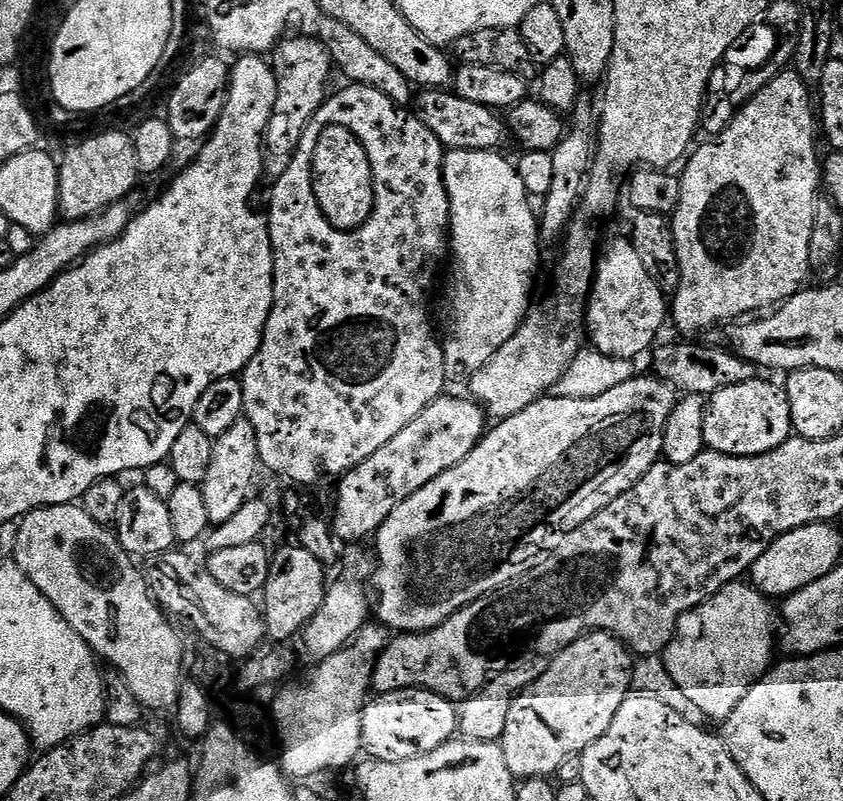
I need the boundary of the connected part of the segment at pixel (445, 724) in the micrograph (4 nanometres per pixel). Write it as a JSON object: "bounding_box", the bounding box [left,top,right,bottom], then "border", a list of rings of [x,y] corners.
{"bounding_box":[362,688,458,762],"border":[[[414,688],[402,692],[386,692],[377,695],[375,698],[369,699],[364,706],[364,714],[362,716],[362,742],[364,743],[363,751],[367,753],[373,760],[381,760],[382,762],[406,762],[407,760],[416,760],[420,756],[426,755],[430,750],[438,750],[438,746],[442,746],[446,741],[453,739],[458,732],[458,708],[453,701],[442,698],[433,692],[427,692],[425,688]]]}

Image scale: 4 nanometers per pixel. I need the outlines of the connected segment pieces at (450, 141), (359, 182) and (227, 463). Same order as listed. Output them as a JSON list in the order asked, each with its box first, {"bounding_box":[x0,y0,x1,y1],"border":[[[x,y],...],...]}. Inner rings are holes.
[{"bounding_box":[414,90,506,151],"border":[[[424,90],[415,97],[414,113],[434,133],[445,149],[497,151],[506,137],[506,124],[493,109],[478,106],[478,102],[466,102],[466,98],[452,90]]]},{"bounding_box":[313,125,375,232],"border":[[[332,125],[322,132],[313,160],[313,178],[319,208],[335,229],[355,232],[369,220],[375,204],[371,153],[352,129]]]},{"bounding_box":[203,418,261,526],"border":[[[242,418],[226,430],[226,434],[215,437],[214,458],[210,462],[210,474],[206,474],[203,482],[204,497],[208,523],[212,526],[230,522],[238,510],[253,495],[252,483],[256,480],[256,471],[261,471],[258,454],[258,434],[247,418]]]}]

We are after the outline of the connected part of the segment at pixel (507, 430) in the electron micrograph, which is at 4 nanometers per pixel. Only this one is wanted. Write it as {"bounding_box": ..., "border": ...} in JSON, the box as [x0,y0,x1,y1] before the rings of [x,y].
{"bounding_box":[370,378,678,634],"border":[[[633,378],[622,386],[602,394],[598,398],[562,398],[561,396],[545,395],[536,403],[526,406],[513,416],[507,416],[499,421],[487,433],[471,455],[452,469],[446,470],[434,478],[428,485],[422,486],[412,497],[406,498],[388,518],[387,521],[374,533],[376,540],[376,573],[370,576],[370,584],[380,597],[374,600],[374,616],[383,627],[396,634],[405,632],[430,632],[442,622],[446,622],[459,608],[464,608],[475,600],[482,600],[515,585],[520,575],[531,573],[540,568],[546,561],[556,554],[558,545],[564,537],[570,535],[578,526],[582,526],[594,514],[598,514],[610,502],[617,500],[626,490],[630,490],[645,476],[650,469],[661,459],[664,450],[664,431],[666,422],[676,409],[678,393],[675,388],[664,383],[659,378],[640,380]]]}

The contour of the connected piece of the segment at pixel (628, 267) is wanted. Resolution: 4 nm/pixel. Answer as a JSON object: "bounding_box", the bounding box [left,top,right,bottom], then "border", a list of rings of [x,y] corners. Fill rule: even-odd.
{"bounding_box":[586,239,670,361],"border":[[[631,239],[616,240],[596,261],[596,276],[586,309],[586,336],[592,339],[591,347],[597,352],[635,361],[648,347],[657,343],[656,335],[669,319],[670,304],[666,294],[650,278],[650,270],[638,258]],[[653,343],[653,344],[652,344]],[[652,344],[652,345],[651,345]]]}

